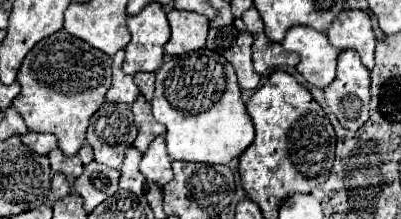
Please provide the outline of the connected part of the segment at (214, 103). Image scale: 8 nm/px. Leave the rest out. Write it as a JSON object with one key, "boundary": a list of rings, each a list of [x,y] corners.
{"boundary":[[[208,48],[174,56],[160,66],[156,72],[152,112],[166,126],[166,146],[172,160],[228,164],[254,140],[254,124],[240,98],[234,68],[218,52]]]}

